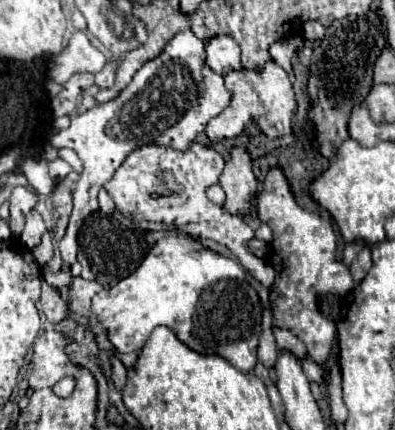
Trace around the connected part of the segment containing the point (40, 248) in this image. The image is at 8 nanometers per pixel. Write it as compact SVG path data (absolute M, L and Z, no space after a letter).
M46 231L41 242L32 250L33 256L39 266L46 265L54 256L53 237L50 231Z

